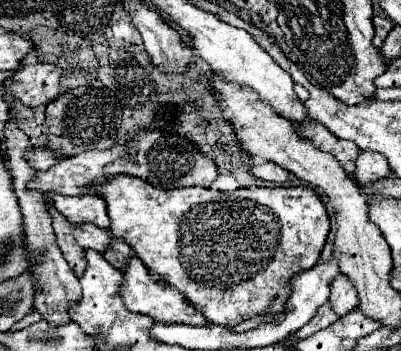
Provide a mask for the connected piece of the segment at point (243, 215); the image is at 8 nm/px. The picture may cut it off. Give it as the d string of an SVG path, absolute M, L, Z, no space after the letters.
M116 175L108 181L94 183L94 187L90 187L88 193L102 195L102 199L106 201L112 237L128 243L152 273L160 275L162 279L166 279L168 285L176 287L214 325L238 325L238 323L242 323L250 317L256 317L256 315L268 315L268 313L284 311L286 299L290 295L290 279L296 273L312 269L316 265L316 261L318 261L318 257L324 249L328 231L330 231L330 219L328 219L326 207L322 205L318 193L310 187L254 187L254 189L236 189L236 191L230 191L230 193L222 193L222 191L212 191L212 189L202 189L202 187L158 189L158 187L146 183L144 179L130 177L130 175Z

